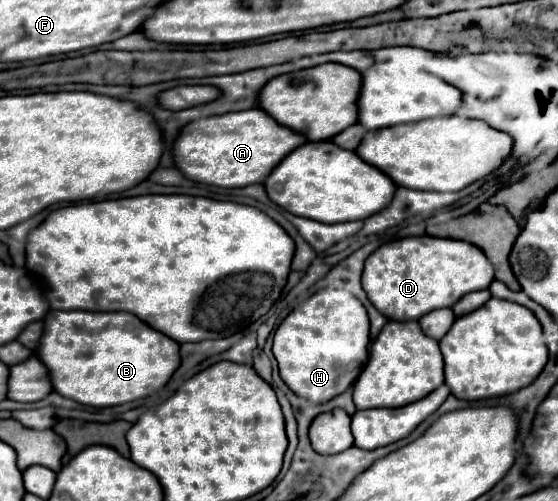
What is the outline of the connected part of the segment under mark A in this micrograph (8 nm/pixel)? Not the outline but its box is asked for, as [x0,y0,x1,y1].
[172,109,306,187]

